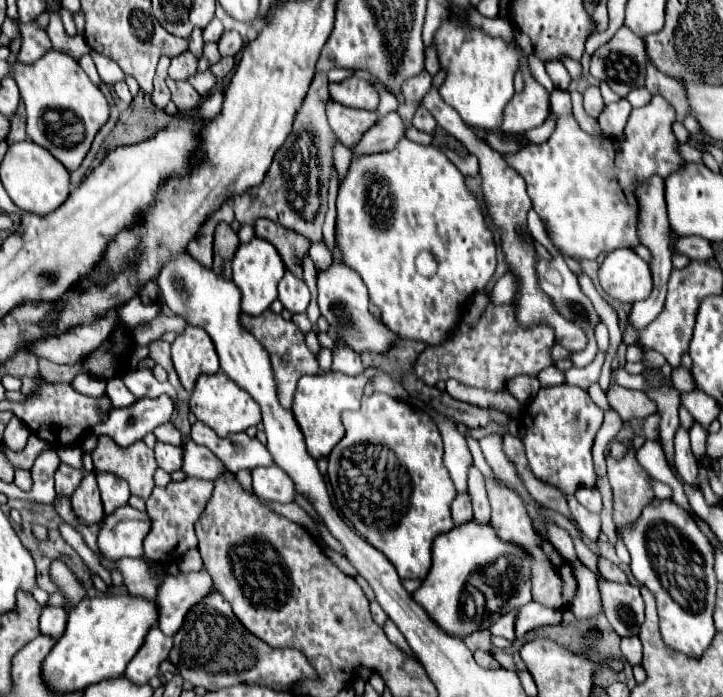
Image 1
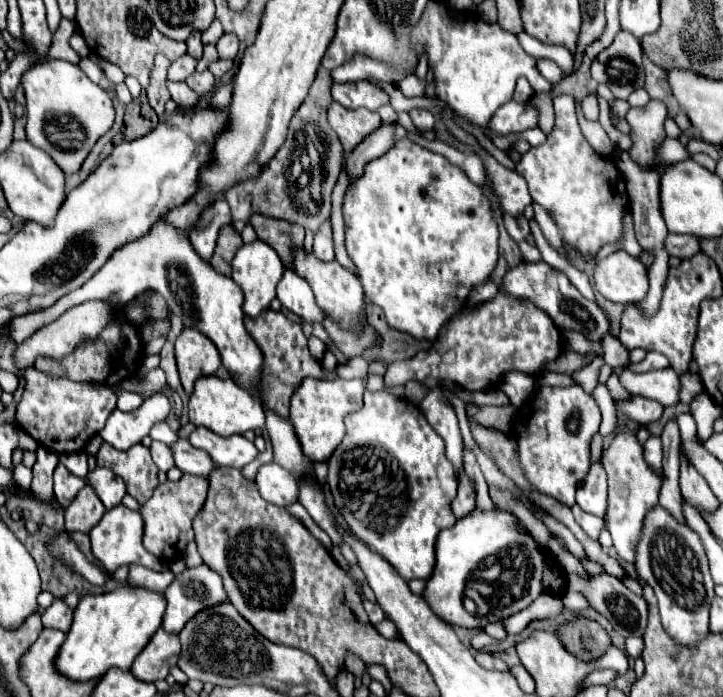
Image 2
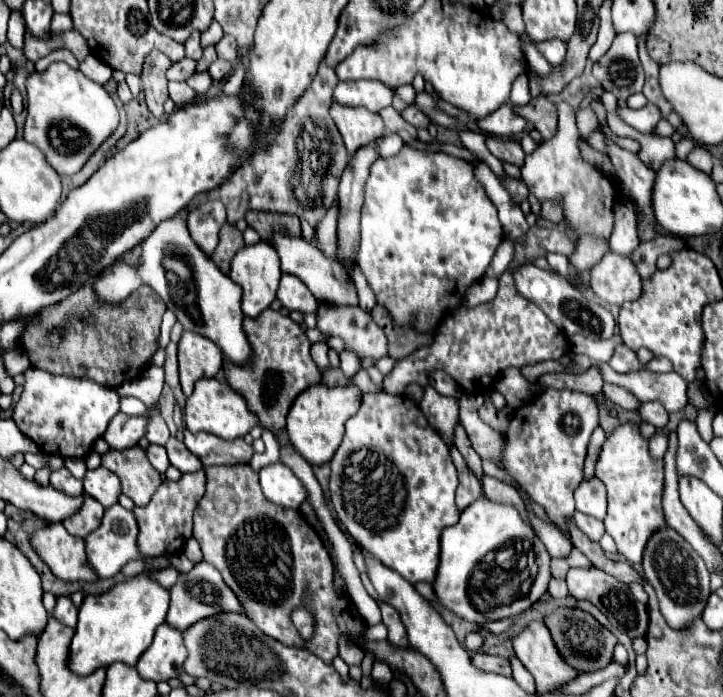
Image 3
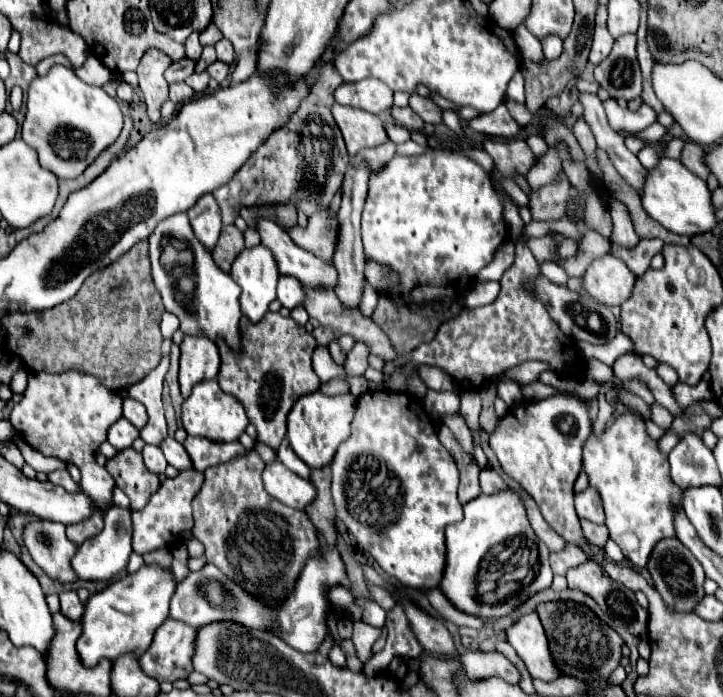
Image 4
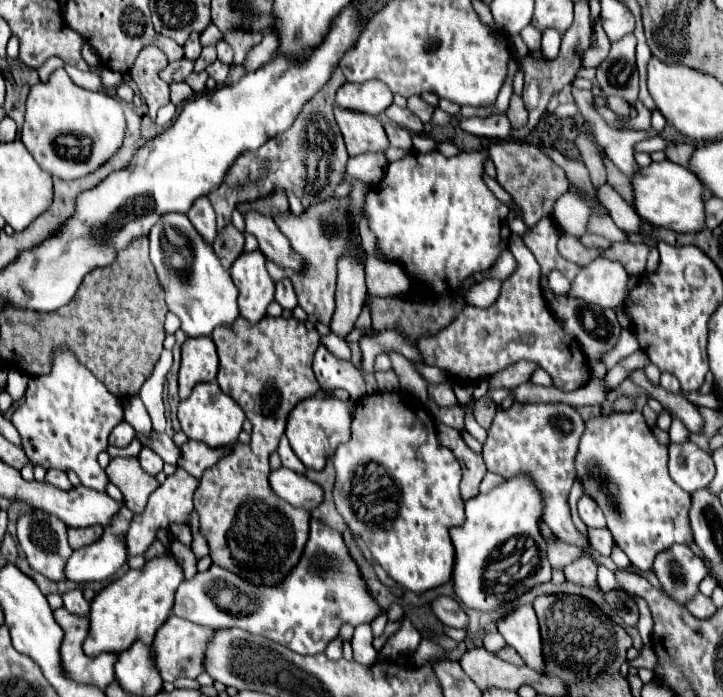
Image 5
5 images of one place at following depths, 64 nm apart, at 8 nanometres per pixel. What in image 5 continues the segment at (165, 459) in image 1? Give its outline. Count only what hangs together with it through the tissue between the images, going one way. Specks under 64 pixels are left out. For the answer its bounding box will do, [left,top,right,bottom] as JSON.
[138,448,164,476]

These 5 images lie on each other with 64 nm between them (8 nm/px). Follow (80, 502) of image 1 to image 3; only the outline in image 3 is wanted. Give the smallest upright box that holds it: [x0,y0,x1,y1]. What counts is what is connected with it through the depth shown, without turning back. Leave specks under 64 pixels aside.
[64,494,104,538]

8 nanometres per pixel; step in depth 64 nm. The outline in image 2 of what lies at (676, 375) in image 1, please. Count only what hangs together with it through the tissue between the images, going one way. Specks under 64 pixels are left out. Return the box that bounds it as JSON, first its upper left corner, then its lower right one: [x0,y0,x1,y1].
[679,372,704,405]

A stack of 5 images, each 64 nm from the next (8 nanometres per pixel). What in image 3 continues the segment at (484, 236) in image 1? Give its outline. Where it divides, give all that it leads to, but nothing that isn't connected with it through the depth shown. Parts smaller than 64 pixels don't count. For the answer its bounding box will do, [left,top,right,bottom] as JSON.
[356,144,502,334]

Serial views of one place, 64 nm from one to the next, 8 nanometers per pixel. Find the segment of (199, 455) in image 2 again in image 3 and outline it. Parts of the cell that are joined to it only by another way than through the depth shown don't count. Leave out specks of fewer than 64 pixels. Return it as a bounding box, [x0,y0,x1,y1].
[166,438,204,472]

